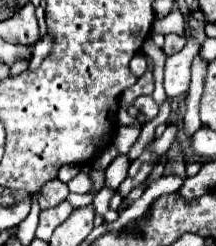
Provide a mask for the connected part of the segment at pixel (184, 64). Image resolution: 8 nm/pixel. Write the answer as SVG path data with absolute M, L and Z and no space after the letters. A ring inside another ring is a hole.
M187 38L185 48L165 62L165 92L169 98L183 96L189 88L189 72L191 72L191 60L195 58L200 49L199 42L195 38Z

